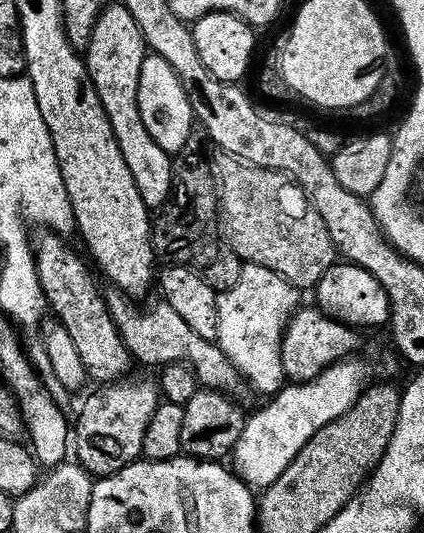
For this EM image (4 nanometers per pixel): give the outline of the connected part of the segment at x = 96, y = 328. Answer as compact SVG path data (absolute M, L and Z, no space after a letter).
M40 231L34 237L36 270L40 286L44 292L47 308L56 312L55 320L70 333L74 346L78 349L87 376L96 383L111 383L121 380L128 369L130 354L122 343L118 327L104 301L102 289L92 278L93 270L83 256L79 257L65 238L54 231Z

